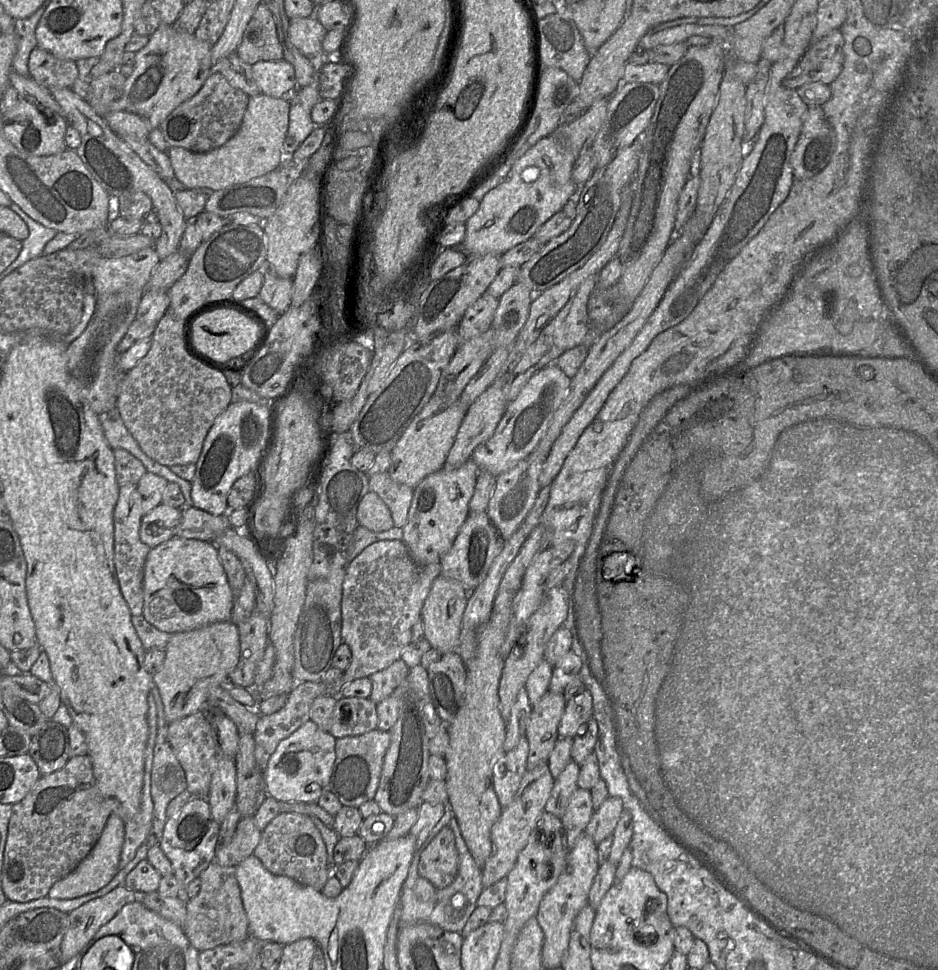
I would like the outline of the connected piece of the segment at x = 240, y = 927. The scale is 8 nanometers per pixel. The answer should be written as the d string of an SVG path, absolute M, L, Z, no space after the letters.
M213 860L203 870L199 879L198 894L186 900L186 920L183 931L191 945L199 952L213 949L219 945L239 942L249 935L248 919L243 907L240 887L236 878L236 867L224 867Z

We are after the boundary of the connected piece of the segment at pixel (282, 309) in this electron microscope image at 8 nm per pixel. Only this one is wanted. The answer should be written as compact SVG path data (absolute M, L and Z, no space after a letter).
M268 263L263 269L263 274L264 281L258 296L263 303L282 315L291 307L293 280L278 276Z

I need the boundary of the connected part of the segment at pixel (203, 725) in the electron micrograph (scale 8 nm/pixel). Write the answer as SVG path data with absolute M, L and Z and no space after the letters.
M195 712L168 725L168 740L186 776L186 790L195 797L207 798L212 774L218 761L210 723L202 712Z

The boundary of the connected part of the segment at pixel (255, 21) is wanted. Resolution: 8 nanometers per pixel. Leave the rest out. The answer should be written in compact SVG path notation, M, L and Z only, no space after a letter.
M265 4L257 6L236 53L251 66L259 61L284 59L273 14Z

